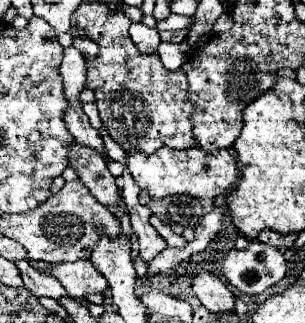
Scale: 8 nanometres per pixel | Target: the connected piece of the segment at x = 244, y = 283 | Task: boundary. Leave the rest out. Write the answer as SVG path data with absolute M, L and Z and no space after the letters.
M254 240L248 248L226 254L222 274L236 290L254 296L284 278L286 260L278 248Z

